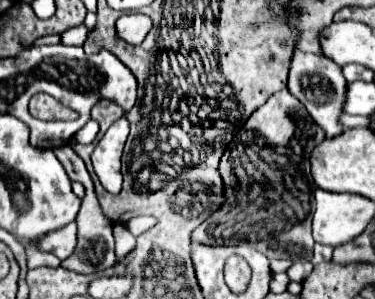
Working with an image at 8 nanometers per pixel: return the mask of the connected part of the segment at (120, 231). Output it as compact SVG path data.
M120 223L113 225L115 254L117 260L124 258L136 245L136 238Z

